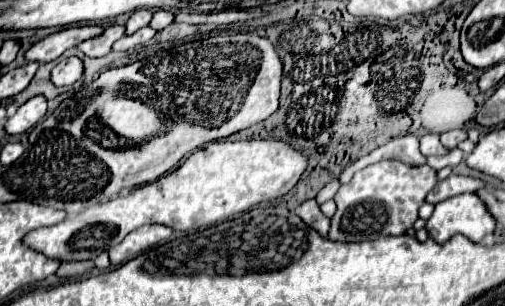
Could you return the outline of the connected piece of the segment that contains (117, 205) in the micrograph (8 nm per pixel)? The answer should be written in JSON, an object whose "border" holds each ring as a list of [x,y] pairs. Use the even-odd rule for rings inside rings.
{"border":[[[213,141],[157,181],[135,187],[109,203],[87,207],[57,225],[35,229],[23,237],[23,243],[59,263],[95,261],[99,253],[119,245],[131,231],[147,223],[167,223],[175,231],[191,233],[227,219],[237,219],[251,211],[251,207],[291,191],[305,165],[307,157],[283,141]]]}

